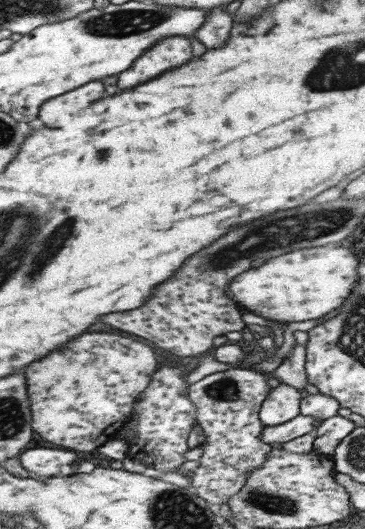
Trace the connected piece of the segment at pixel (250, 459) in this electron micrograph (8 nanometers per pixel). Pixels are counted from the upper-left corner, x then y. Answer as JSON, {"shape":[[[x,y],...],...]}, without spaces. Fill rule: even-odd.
{"shape":[[[245,367],[227,368],[226,371],[217,371],[208,376],[201,376],[198,381],[191,383],[187,389],[188,399],[195,405],[195,421],[200,425],[205,442],[200,445],[202,455],[198,458],[198,467],[195,467],[188,476],[188,485],[200,500],[208,504],[226,504],[230,497],[238,494],[245,484],[245,474],[253,467],[258,467],[266,454],[274,448],[261,442],[262,422],[259,420],[259,407],[266,394],[271,390],[266,383],[268,374],[248,370]]]}

